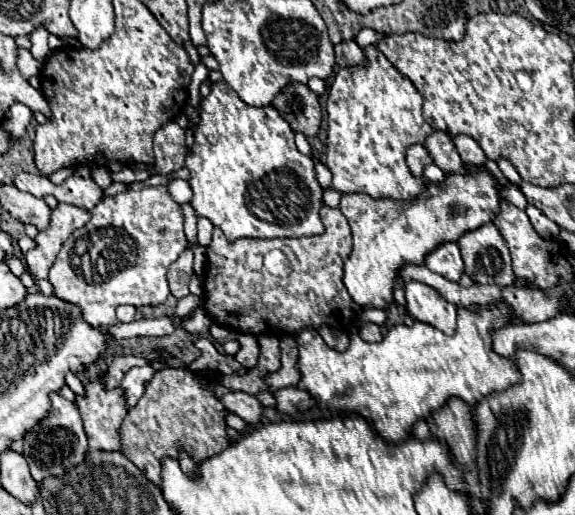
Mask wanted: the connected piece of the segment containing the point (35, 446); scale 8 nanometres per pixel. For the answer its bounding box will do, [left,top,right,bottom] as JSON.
[24,394,88,488]

